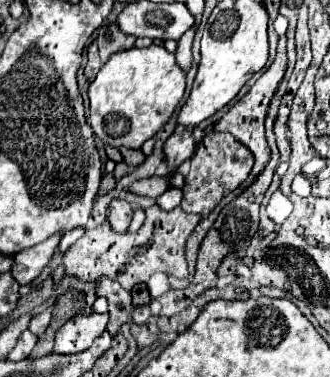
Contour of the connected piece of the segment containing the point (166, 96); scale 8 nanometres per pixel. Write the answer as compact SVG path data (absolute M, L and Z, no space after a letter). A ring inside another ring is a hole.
M152 44L148 48L116 52L100 68L88 88L88 124L92 126L94 134L108 146L140 148L172 116L174 108L184 96L184 88L186 74L176 64L174 54L170 54L164 46Z

